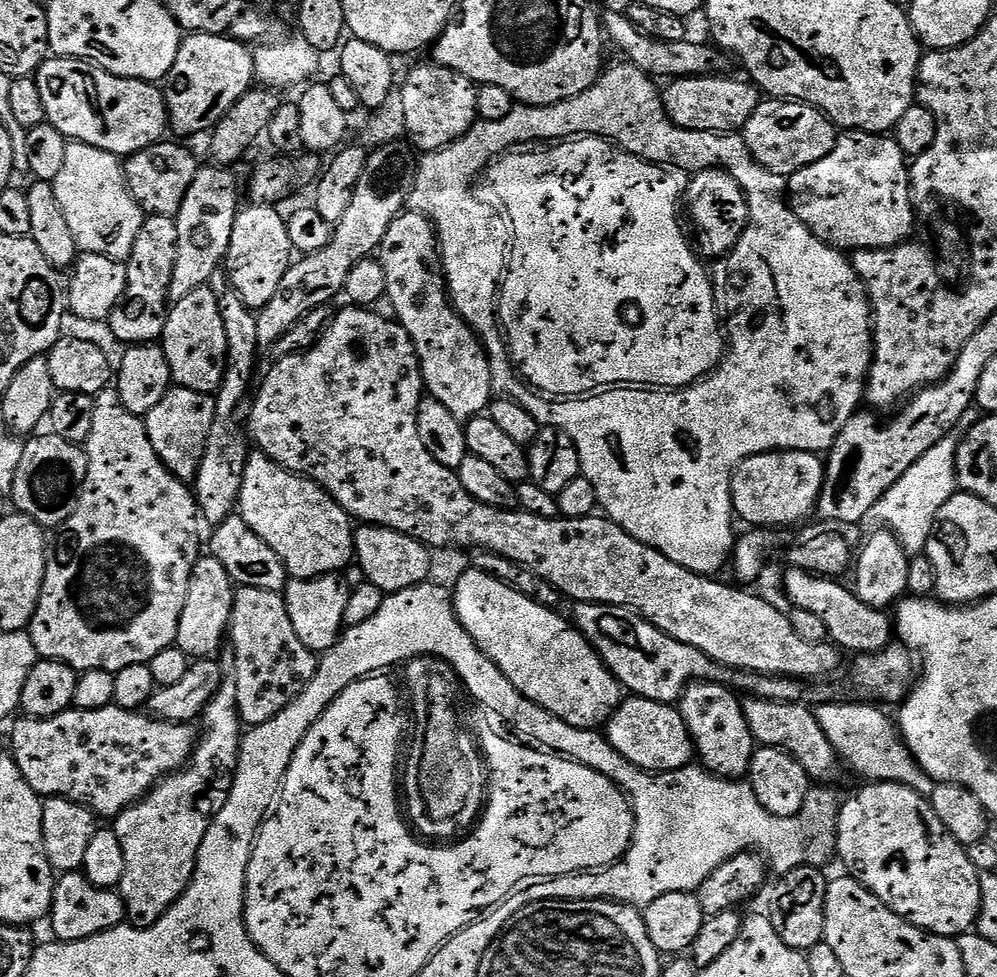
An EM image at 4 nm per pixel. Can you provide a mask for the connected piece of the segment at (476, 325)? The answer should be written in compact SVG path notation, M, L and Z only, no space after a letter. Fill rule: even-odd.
M619 63L614 65L612 69L609 67L607 70L601 71L600 76L594 82L594 86L590 86L590 90L582 90L582 94L578 94L574 98L563 100L550 106L517 103L510 110L509 114L506 115L506 118L502 118L501 121L477 119L471 130L466 134L462 134L462 138L458 138L450 146L440 148L436 152L423 153L415 165L414 179L412 187L406 196L406 204L411 211L420 212L422 215L427 216L432 222L432 227L436 230L444 265L444 278L448 285L448 294L452 301L452 307L472 327L473 332L480 337L481 342L484 343L484 348L488 352L489 362L494 362L496 356L500 354L500 360L504 362L504 368L506 368L508 376L526 394L523 400L523 402L526 402L524 408L530 410L530 414L534 414L536 421L542 426L560 428L566 434L570 434L570 438L578 450L580 475L588 479L590 486L594 486L596 503L602 509L603 515L607 519L614 521L618 527L626 530L626 534L630 534L638 542L646 545L647 548L653 548L662 554L666 554L666 558L670 558L670 562L678 562L678 566L686 566L686 570L697 572L699 576L715 577L717 574L720 574L716 572L726 568L734 551L734 535L732 536L732 520L734 521L734 513L732 511L732 475L736 473L736 467L746 458L757 456L758 454L766 454L767 452L827 453L833 442L838 438L842 426L846 426L846 422L851 416L856 415L858 411L856 403L859 400L863 401L866 396L868 371L872 365L872 353L874 351L872 305L868 303L868 293L864 290L864 283L861 282L858 274L852 269L851 259L841 249L832 248L826 242L819 240L792 213L792 206L786 195L785 177L763 168L750 154L743 135L682 130L674 122L670 122L668 116L664 115L664 97L661 89L659 87L656 89L657 81L653 77L647 76L642 69L636 68L630 63ZM582 136L599 136L615 144L617 148L623 148L631 156L637 156L639 160L648 161L649 164L671 166L676 170L681 170L680 168L723 170L735 178L737 184L744 191L744 197L748 199L748 228L726 257L728 277L725 278L724 284L728 287L728 308L732 311L732 317L726 320L726 358L720 361L720 366L715 372L705 376L702 380L697 380L695 384L687 388L679 390L649 390L644 386L612 386L607 390L600 390L595 394L585 395L583 398L564 398L557 402L555 399L549 398L547 395L541 394L537 389L529 386L524 377L517 372L516 365L512 363L512 358L508 355L506 337L498 319L498 297L510 259L510 228L506 223L505 217L499 211L496 213L490 205L483 204L472 193L472 183L475 182L476 175L480 171L481 175L497 158L505 155L505 153L515 149L517 146L531 145L528 144L531 140L563 142L569 138Z

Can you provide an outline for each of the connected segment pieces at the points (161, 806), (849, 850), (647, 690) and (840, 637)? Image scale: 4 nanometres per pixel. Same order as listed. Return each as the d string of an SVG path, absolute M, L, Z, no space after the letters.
M225 679L219 694L204 709L203 720L209 732L199 737L198 747L187 765L180 771L165 776L144 799L121 812L114 820L114 831L118 834L118 842L122 842L122 854L126 858L126 870L122 870L118 891L124 902L127 919L137 928L151 928L175 906L178 898L182 898L196 872L196 859L202 838L206 838L206 830L210 830L222 806L226 806L236 771L236 759L240 757L242 739L242 721L236 710L235 679Z
M868 782L863 786L839 805L836 817L836 856L848 867L847 875L869 888L890 911L915 928L953 938L973 931L980 918L980 879L965 845L959 844L938 822L931 799L904 784Z
M583 602L573 603L571 607L571 623L592 643L593 650L604 660L604 665L611 670L621 689L627 690L631 695L675 705L692 681L715 680L741 693L748 692L744 694L751 694L758 700L796 702L801 699L801 681L792 680L788 676L763 676L757 672L723 668L718 662L706 658L702 650L694 650L694 646L686 646L670 638L670 634L658 630L658 626L654 626L633 609Z
M789 567L786 572L784 596L789 600L789 605L792 608L810 610L810 614L818 614L818 618L826 622L828 640L837 648L845 653L873 654L888 647L894 636L893 623L883 611L864 605L851 587L843 588L839 579L817 576L805 569Z

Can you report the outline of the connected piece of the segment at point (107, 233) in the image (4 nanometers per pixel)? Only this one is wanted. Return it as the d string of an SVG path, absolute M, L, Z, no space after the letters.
M69 143L66 163L54 187L58 194L58 206L62 206L62 214L66 214L66 223L74 234L77 249L81 253L93 252L111 260L127 261L146 213L130 194L128 183L124 180L121 157L94 146Z

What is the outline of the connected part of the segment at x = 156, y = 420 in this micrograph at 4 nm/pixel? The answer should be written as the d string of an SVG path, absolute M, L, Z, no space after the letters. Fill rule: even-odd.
M175 386L169 388L166 398L162 398L162 402L158 402L148 416L143 417L144 429L158 458L162 458L164 465L185 482L195 481L206 450L210 426L215 420L216 401L209 393Z

